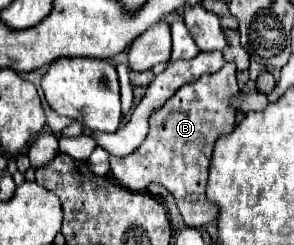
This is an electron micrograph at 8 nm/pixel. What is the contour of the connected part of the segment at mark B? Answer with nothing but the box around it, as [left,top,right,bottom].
[110,63,240,227]

